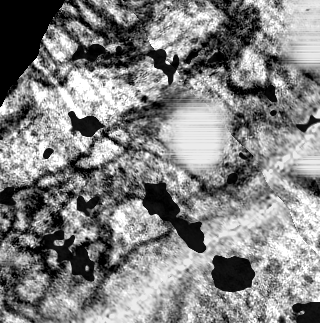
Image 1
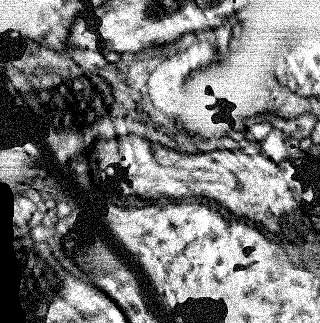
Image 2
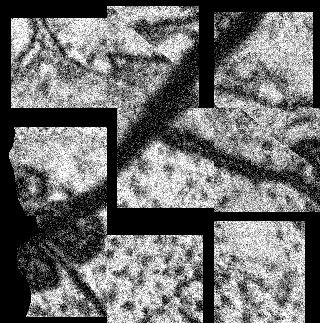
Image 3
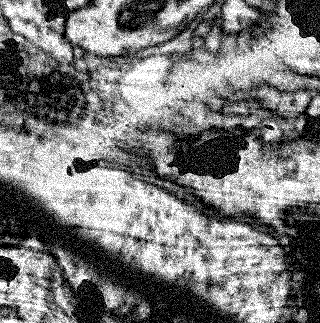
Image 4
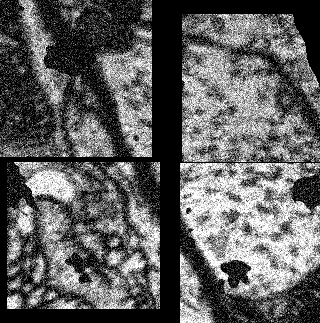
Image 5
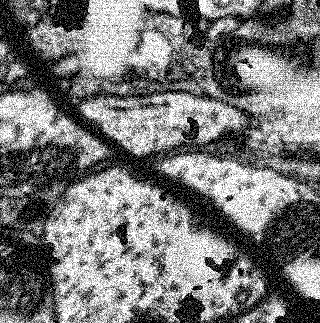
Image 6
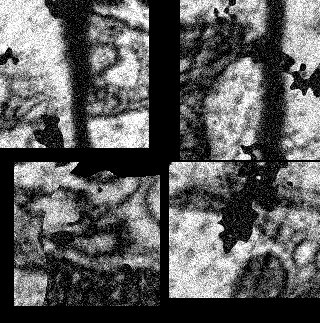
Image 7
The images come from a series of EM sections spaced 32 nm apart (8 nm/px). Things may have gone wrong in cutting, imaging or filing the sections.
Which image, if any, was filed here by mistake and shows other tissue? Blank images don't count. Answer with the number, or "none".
1

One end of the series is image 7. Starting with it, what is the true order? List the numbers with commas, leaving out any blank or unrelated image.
7, 6, 5, 2, 3, 4

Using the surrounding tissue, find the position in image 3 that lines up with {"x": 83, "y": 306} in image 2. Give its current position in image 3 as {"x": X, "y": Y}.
{"x": 69, "y": 294}

